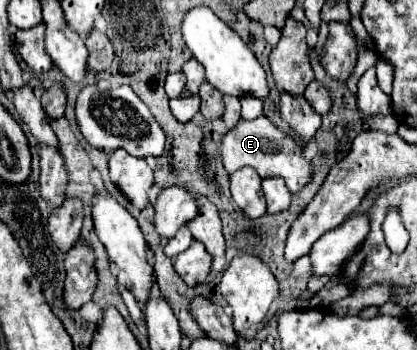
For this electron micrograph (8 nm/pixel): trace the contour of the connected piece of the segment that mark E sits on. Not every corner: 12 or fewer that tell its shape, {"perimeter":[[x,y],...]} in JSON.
{"perimeter":[[267,116],[223,136],[229,174],[251,166],[293,194],[313,176],[303,144]]}

